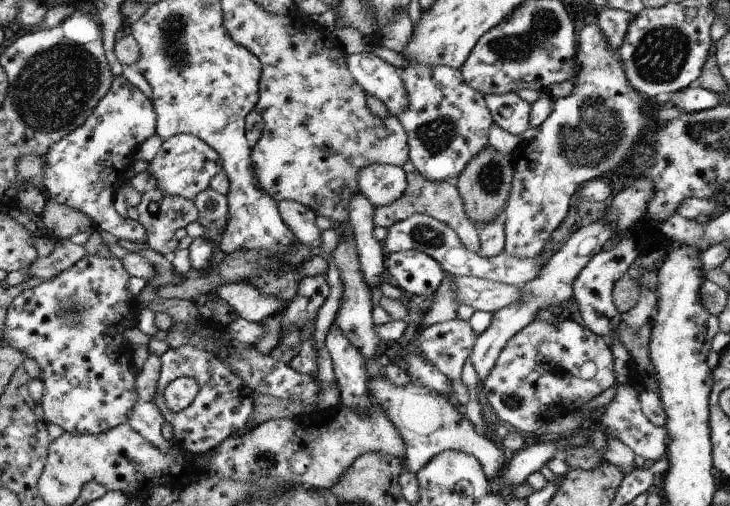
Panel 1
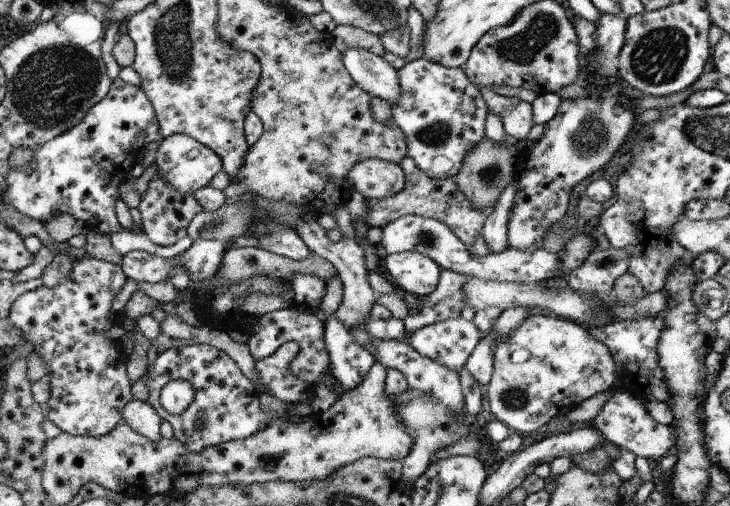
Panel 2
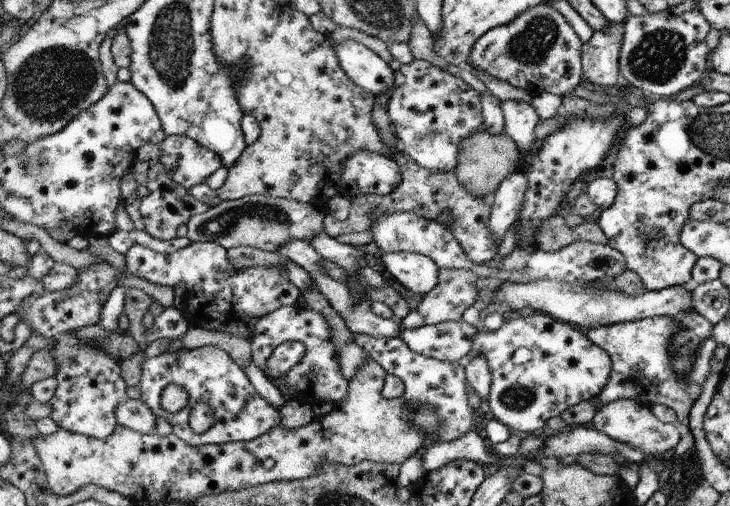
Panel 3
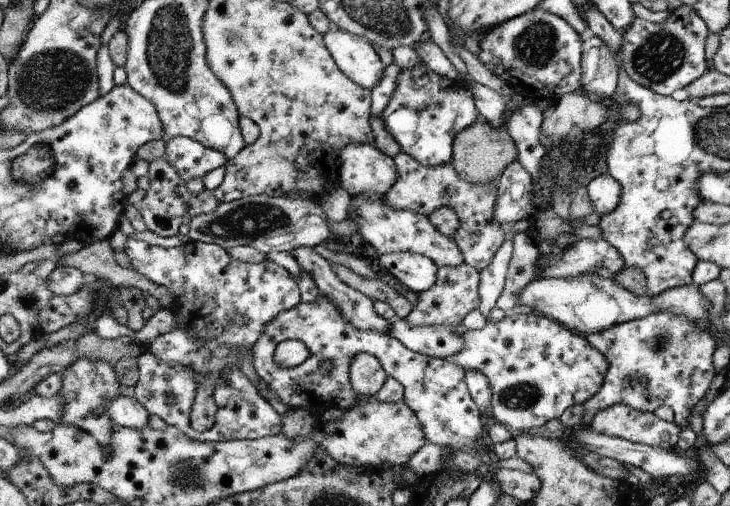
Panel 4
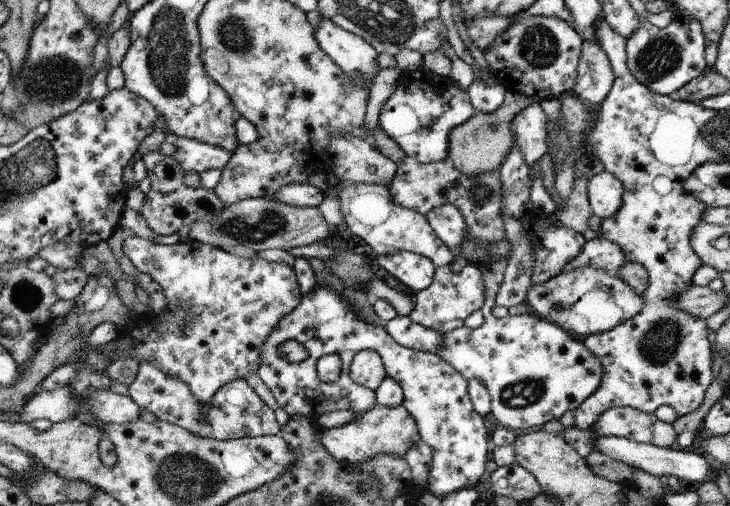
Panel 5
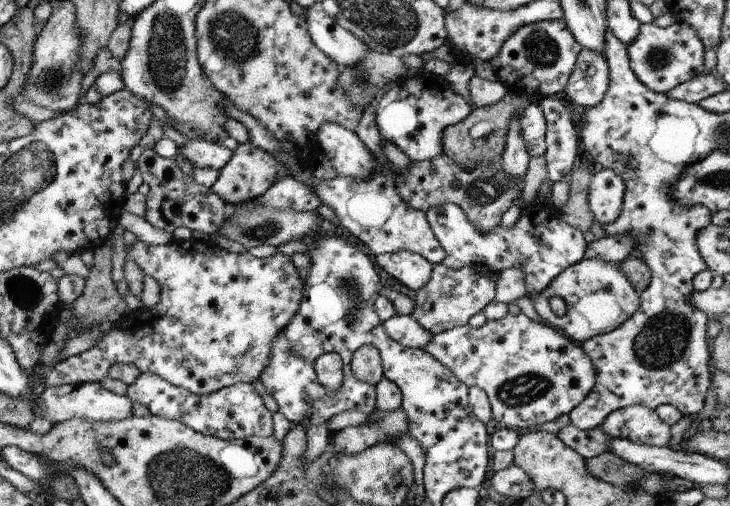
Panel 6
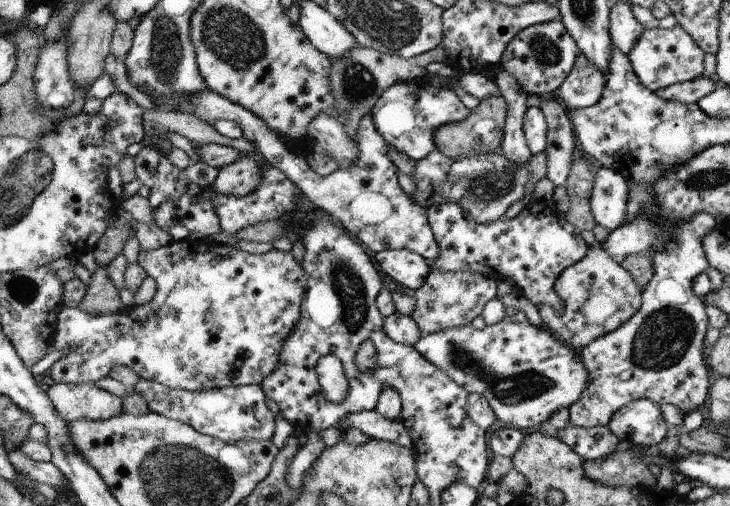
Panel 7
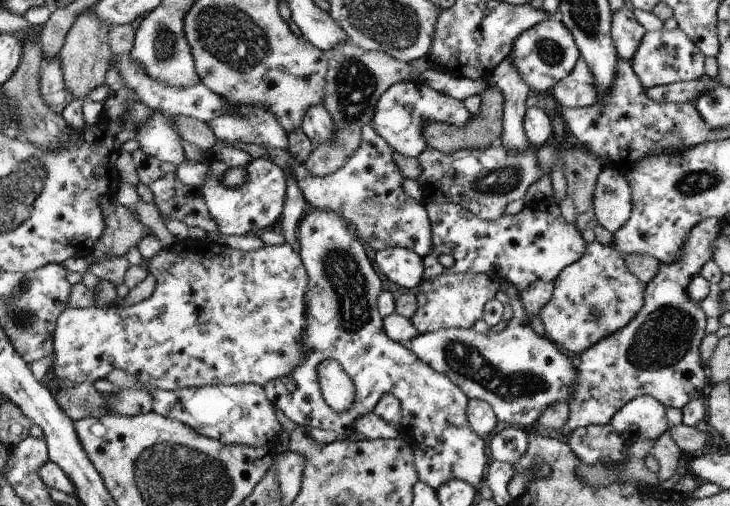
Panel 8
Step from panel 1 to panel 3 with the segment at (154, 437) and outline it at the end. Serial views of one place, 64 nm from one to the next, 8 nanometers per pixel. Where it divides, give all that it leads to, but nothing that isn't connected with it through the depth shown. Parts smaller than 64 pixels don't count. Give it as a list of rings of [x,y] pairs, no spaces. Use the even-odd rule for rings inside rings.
[[[128,399],[118,408],[117,420],[119,424],[135,431],[153,434],[156,431],[157,416],[152,409],[140,399]]]

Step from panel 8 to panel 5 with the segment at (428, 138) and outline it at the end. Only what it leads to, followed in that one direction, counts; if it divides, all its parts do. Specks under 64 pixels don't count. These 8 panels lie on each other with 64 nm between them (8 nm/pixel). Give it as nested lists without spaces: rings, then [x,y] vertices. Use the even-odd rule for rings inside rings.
[[[506,90],[502,106],[493,113],[476,113],[464,124],[453,128],[449,134],[448,157],[453,165],[467,177],[477,177],[482,173],[496,171],[505,162],[510,154],[511,148],[515,145],[511,122],[514,116],[522,112],[523,108],[530,106],[536,100],[520,93],[513,93]]]

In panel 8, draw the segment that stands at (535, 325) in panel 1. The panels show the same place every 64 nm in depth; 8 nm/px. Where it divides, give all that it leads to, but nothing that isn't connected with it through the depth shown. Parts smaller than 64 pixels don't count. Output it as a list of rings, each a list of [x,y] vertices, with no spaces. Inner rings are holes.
[[[501,285],[513,309],[513,318],[500,331],[476,332],[470,328],[438,329],[418,334],[408,346],[435,371],[446,375],[469,399],[485,400],[506,424],[523,428],[536,426],[540,415],[556,402],[568,402],[577,386],[576,359],[560,350],[545,334],[538,335],[527,322],[526,310],[517,288]]]

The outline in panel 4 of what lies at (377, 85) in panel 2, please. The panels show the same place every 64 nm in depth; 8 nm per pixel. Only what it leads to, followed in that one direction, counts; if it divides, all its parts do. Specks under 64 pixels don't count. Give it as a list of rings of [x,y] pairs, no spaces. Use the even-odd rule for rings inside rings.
[[[334,26],[324,36],[334,60],[352,82],[368,91],[381,82],[386,66],[368,40],[348,31],[339,32]]]

